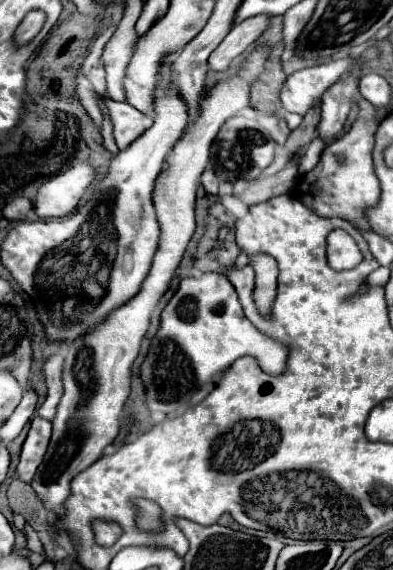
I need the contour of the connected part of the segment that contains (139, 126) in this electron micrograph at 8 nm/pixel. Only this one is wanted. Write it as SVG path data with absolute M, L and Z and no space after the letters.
M103 97L110 118L114 122L114 138L120 150L128 148L142 132L152 126L152 116L142 114L127 102L115 102Z

